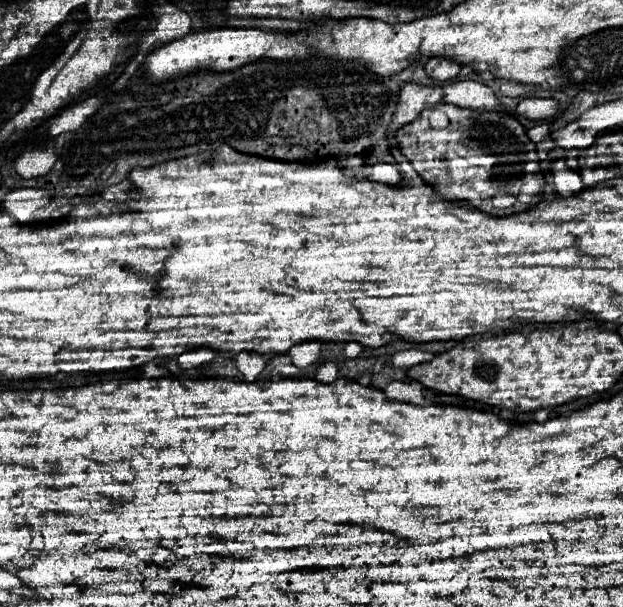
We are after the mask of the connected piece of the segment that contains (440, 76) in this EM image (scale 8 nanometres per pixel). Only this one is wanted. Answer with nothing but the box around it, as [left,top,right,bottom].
[425,58,461,80]

